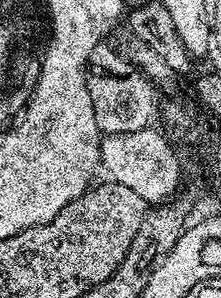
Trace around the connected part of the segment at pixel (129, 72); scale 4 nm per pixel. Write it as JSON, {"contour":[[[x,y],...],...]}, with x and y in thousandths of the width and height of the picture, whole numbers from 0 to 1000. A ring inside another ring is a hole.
{"contour":[[[480,151],[416,161],[389,238],[389,292],[398,322],[416,322],[416,376],[434,376],[443,433],[466,453],[656,436],[692,413],[679,406],[697,396],[706,292],[593,215],[548,164],[511,168]]]}

